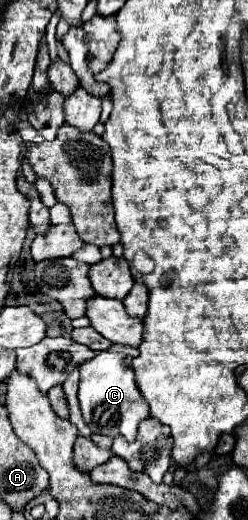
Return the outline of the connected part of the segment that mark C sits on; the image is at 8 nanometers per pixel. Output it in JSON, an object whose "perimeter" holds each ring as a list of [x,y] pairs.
{"perimeter":[[[100,351],[96,357],[80,365],[78,401],[82,417],[92,433],[110,437],[124,435],[128,441],[134,441],[140,421],[150,415],[148,403],[142,399],[134,383],[134,371],[126,365],[126,355],[118,355],[118,351]]]}

